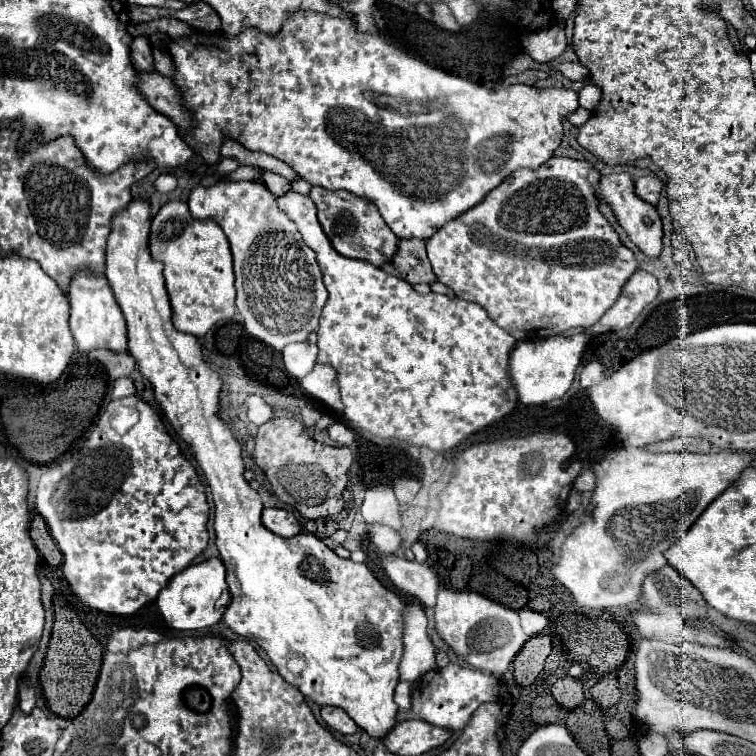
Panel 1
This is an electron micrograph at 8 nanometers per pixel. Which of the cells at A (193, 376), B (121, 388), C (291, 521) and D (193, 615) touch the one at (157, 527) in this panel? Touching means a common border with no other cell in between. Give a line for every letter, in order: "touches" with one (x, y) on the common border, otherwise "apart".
A: touches (160, 410)
B: touches (123, 397)
C: apart
D: touches (169, 581)

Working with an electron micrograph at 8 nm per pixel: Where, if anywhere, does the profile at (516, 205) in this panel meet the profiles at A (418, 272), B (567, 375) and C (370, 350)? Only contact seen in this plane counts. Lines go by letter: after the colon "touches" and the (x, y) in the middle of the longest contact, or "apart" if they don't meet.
A: touches (430, 261)
B: touches (538, 338)
C: touches (487, 315)

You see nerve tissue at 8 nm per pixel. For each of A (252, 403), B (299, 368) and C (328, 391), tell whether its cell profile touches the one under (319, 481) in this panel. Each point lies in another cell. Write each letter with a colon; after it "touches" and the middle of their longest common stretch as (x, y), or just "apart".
A: touches (267, 422)
B: apart
C: apart

